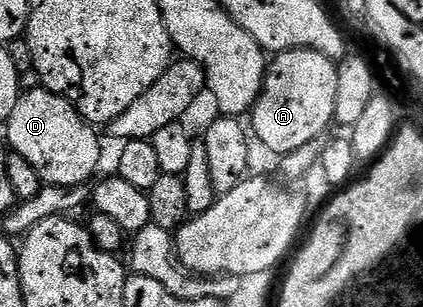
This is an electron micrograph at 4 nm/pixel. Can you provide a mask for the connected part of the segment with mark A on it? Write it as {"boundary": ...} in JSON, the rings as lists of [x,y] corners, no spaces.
{"boundary":[[[308,49],[283,51],[272,56],[251,112],[253,131],[267,150],[282,157],[307,145],[307,141],[324,136],[324,131],[334,122],[337,66],[323,53]]]}

